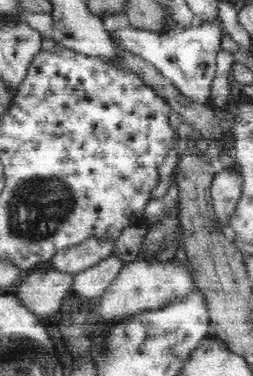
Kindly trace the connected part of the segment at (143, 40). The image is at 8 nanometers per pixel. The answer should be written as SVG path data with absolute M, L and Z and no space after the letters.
M107 17L102 24L111 41L119 43L119 47L123 47L125 51L152 64L189 100L208 106L210 90L216 74L217 53L222 50L224 40L224 27L221 21L217 19L215 22L196 22L189 28L177 29L169 33L156 33L131 26L121 28L121 26L115 26L115 17Z

